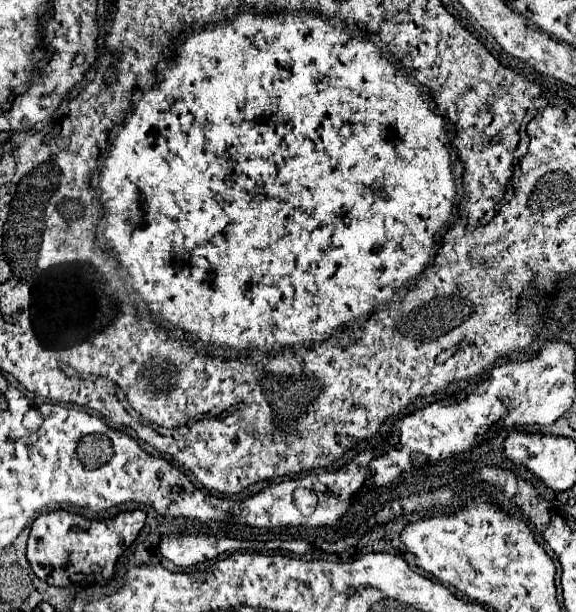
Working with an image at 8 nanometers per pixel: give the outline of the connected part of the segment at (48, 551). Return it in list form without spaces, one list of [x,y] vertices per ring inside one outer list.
[[[141,509],[123,511],[111,519],[85,519],[71,511],[49,511],[39,515],[29,533],[27,559],[39,579],[49,585],[65,587],[73,573],[93,575],[99,583],[105,583],[115,569],[117,557],[135,541],[145,525],[147,513]]]

